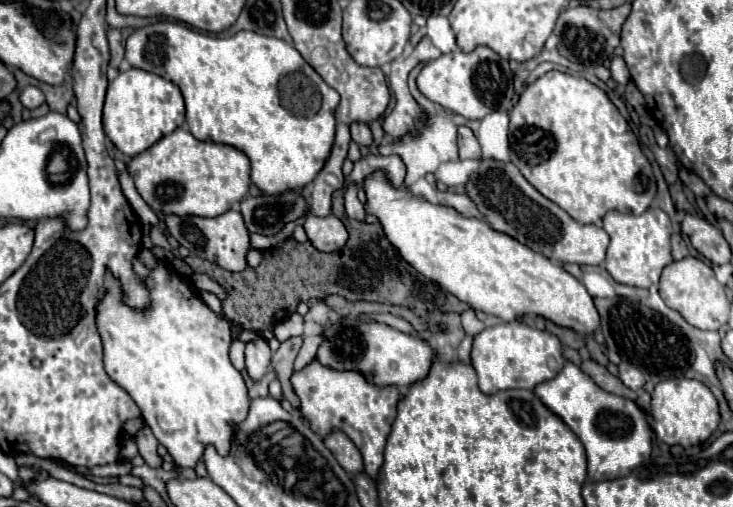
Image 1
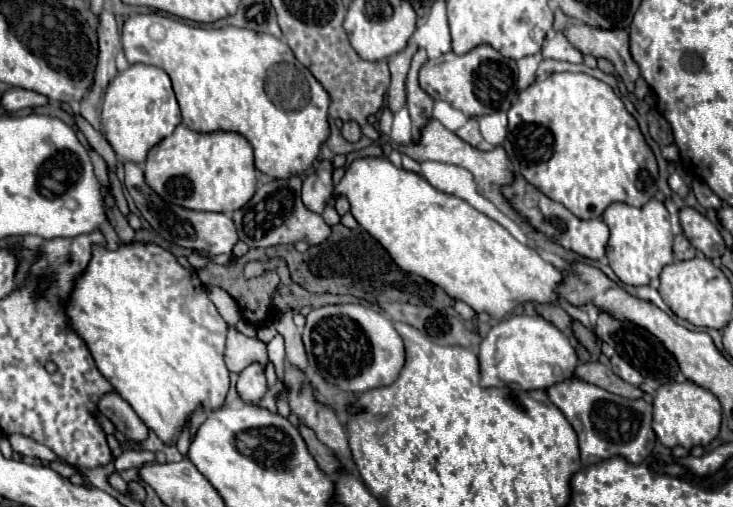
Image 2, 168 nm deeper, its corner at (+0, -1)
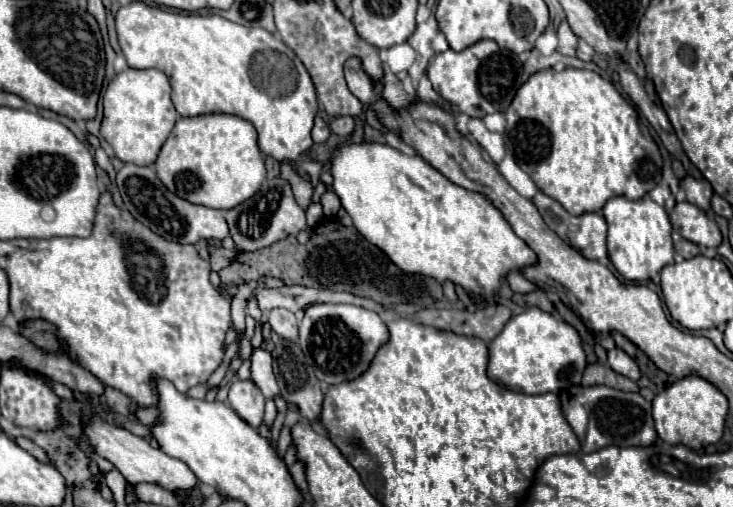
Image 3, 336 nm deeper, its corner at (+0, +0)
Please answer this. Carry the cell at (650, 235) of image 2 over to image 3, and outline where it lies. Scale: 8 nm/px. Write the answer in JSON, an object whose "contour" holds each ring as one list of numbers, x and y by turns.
{"contour":[[644,195,638,201,630,201,624,197,612,197,608,199,608,203,602,209,604,219,608,223,608,257,612,261,612,265,616,267,616,271,628,279,628,281,646,281,646,279,654,279,660,269,664,265,674,263,674,247,672,247,672,225,670,225,670,217,666,213,666,209,658,203,654,203,648,195]]}

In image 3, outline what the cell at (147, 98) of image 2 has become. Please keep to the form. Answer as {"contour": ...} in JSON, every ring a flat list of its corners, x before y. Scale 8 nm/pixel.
{"contour":[[126,69,108,83,102,105,104,119,100,135,112,145,116,157,124,163,152,165,178,119,170,101,168,77,158,69]]}

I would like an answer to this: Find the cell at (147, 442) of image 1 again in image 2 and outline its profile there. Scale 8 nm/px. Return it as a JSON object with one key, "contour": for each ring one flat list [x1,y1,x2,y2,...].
{"contour":[[106,392,98,402,96,408,130,440,144,440,148,436,146,424,136,416,132,406,120,398,116,392]]}

